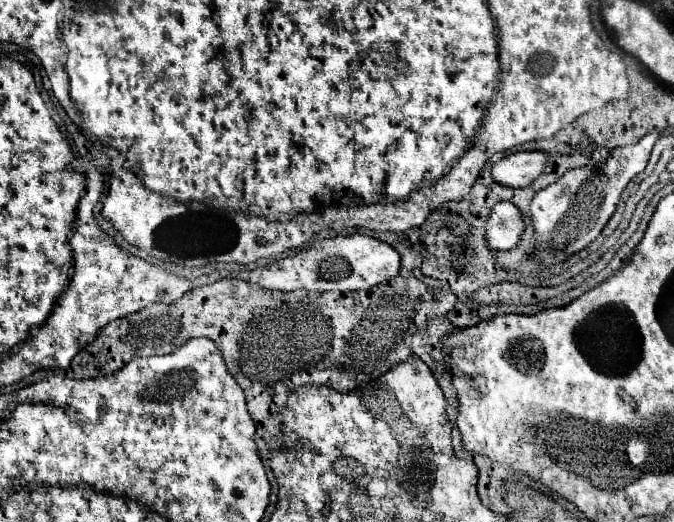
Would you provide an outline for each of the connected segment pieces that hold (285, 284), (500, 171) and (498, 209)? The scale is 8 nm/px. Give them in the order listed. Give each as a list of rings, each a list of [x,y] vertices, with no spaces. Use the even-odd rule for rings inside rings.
[[[366,234],[338,236],[316,242],[310,250],[302,250],[296,256],[272,262],[268,268],[254,270],[252,280],[264,288],[276,290],[308,290],[308,292],[328,292],[328,290],[368,290],[384,280],[390,280],[400,270],[400,254],[386,242],[370,238]]]
[[[516,152],[500,162],[494,164],[492,168],[492,178],[498,184],[512,186],[512,188],[524,188],[532,184],[546,168],[550,156],[548,152]]]
[[[498,202],[486,224],[486,238],[492,250],[510,250],[520,242],[524,220],[520,208],[512,202]]]

